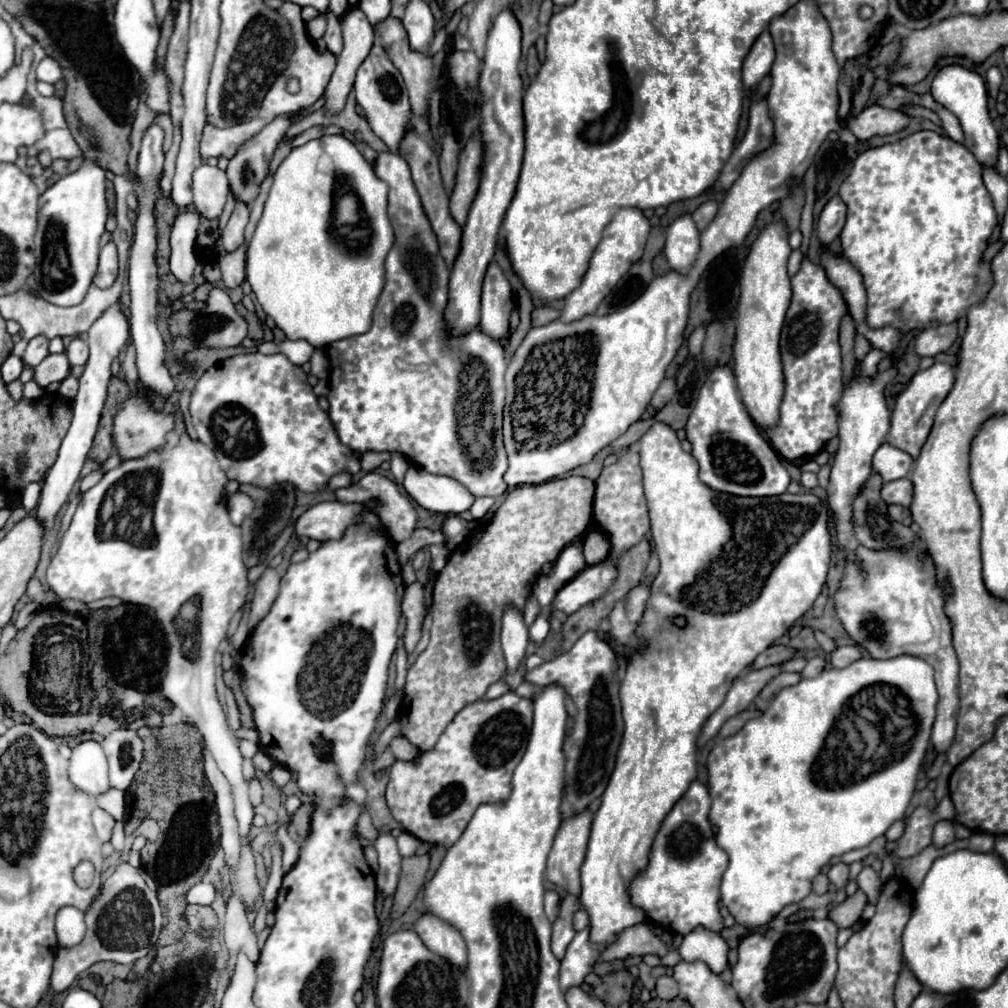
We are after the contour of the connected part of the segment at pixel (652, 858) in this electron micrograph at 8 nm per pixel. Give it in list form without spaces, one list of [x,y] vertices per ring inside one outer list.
[[[693,780],[655,834],[647,866],[629,884],[631,904],[641,908],[651,924],[683,936],[699,924],[715,932],[723,930],[723,916],[719,914],[719,884],[729,860],[715,842],[709,808],[711,798],[707,786]]]

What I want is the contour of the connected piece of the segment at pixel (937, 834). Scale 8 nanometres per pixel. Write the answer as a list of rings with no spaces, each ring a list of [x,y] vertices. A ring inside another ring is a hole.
[[[949,820],[937,822],[935,828],[933,828],[933,846],[935,846],[935,848],[943,848],[943,846],[951,844],[953,840],[955,840],[953,822],[949,822]]]

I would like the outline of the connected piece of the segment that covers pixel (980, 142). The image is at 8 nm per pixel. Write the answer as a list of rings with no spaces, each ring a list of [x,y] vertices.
[[[945,66],[937,72],[933,86],[931,86],[931,96],[943,104],[949,112],[953,112],[963,128],[965,134],[965,146],[967,150],[971,150],[971,154],[977,158],[977,162],[981,166],[989,166],[995,168],[997,164],[997,154],[999,154],[999,134],[989,118],[989,110],[987,110],[987,88],[983,78],[977,72],[971,72],[963,66]]]

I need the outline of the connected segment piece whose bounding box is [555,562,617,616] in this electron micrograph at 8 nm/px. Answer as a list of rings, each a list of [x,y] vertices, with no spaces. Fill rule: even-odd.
[[[603,562],[597,566],[591,566],[589,570],[577,574],[573,580],[569,580],[555,596],[555,608],[565,612],[567,616],[577,612],[581,606],[597,600],[603,596],[617,576],[617,570],[611,562]]]

